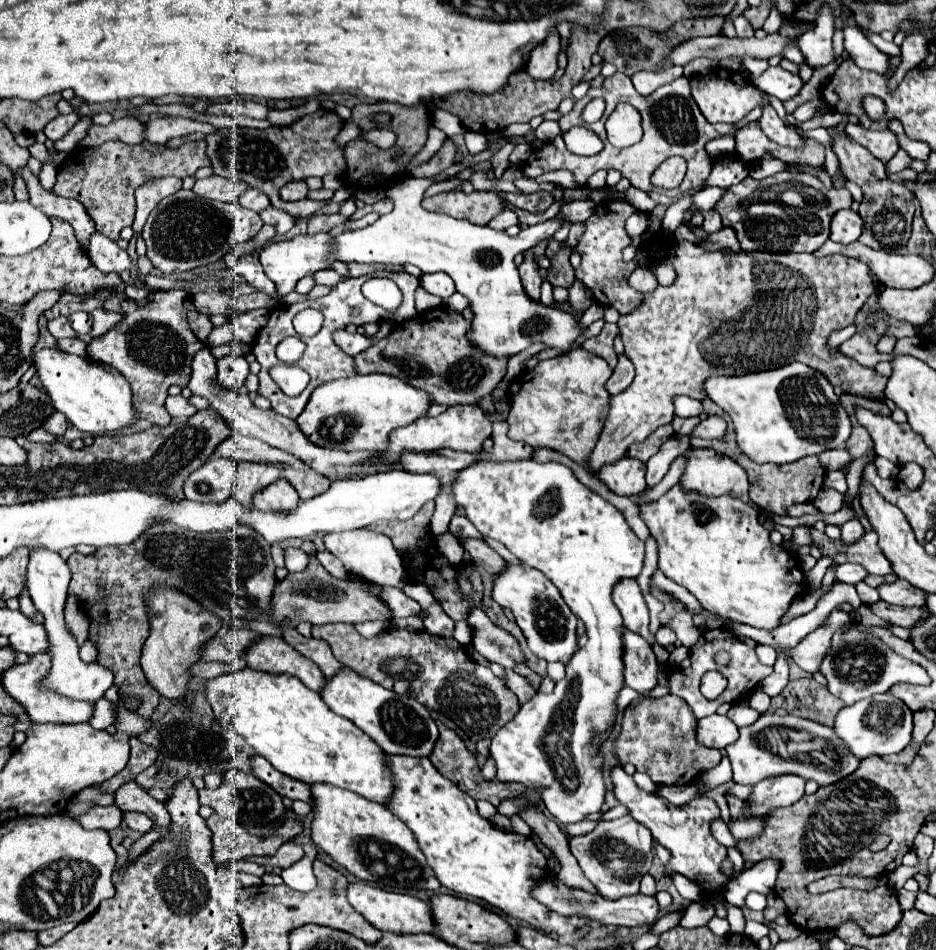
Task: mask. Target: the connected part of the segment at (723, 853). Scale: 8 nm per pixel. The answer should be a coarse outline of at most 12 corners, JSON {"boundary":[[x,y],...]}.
{"boundary":[[611,772],[617,800],[671,852],[665,876],[723,890],[727,858],[709,832],[715,800],[671,806]]}

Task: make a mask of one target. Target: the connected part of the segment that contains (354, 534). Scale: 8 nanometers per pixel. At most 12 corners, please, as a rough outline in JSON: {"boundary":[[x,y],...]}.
{"boundary":[[367,528],[327,534],[347,570],[403,588],[391,538]]}

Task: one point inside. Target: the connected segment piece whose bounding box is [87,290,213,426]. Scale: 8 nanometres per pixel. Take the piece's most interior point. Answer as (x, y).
(153, 346)

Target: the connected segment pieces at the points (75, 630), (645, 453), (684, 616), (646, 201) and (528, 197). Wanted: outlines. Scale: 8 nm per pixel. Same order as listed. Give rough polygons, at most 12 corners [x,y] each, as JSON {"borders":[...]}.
{"borders":[[[67,596],[65,620],[81,646],[89,636],[89,620],[75,596]],[[671,424],[657,428],[645,442],[633,444],[627,456],[641,462],[673,438]],[[689,610],[669,622],[681,644],[691,648],[701,636]],[[627,190],[627,202],[649,214],[657,206],[645,192]],[[551,192],[505,194],[517,208],[545,212],[555,202]]]}

